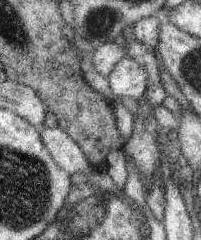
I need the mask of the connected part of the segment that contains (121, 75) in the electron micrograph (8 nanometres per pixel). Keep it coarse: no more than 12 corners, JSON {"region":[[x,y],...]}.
{"region":[[124,57],[107,76],[113,94],[140,99],[147,70]]}

